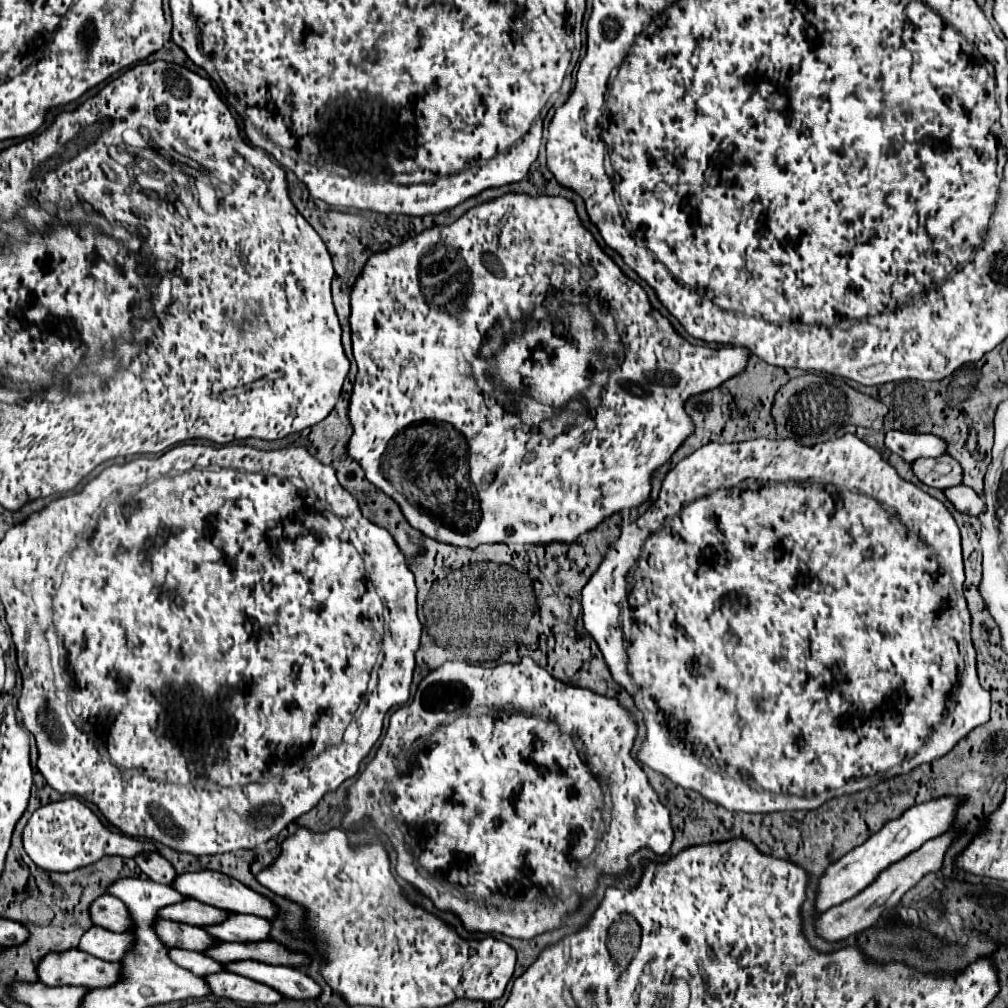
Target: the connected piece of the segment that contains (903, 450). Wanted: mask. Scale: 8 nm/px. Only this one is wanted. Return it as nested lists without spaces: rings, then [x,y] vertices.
[[[886,431],[886,447],[912,463],[918,457],[938,457],[946,453],[946,443],[934,435],[916,435],[902,431]]]

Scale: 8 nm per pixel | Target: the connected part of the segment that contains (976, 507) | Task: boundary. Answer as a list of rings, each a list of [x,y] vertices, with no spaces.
[[[958,485],[958,487],[948,487],[944,489],[944,495],[948,497],[948,501],[960,511],[960,513],[968,513],[968,515],[978,515],[984,511],[984,501],[966,485]]]

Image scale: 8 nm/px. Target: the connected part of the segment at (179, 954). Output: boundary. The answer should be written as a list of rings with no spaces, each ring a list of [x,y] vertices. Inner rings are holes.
[[[170,947],[170,959],[174,959],[174,963],[178,963],[180,967],[192,971],[194,975],[210,975],[210,973],[218,973],[224,971],[222,963],[202,955],[202,953],[194,953],[194,951],[178,951],[178,947]]]

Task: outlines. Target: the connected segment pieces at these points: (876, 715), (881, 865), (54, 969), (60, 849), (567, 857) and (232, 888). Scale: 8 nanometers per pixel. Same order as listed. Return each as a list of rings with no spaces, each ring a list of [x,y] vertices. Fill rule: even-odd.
[[[846,433],[842,437],[834,437],[826,443],[818,443],[818,445],[812,445],[812,447],[804,447],[794,439],[754,439],[754,441],[726,443],[726,445],[708,443],[708,445],[700,447],[698,451],[694,451],[690,457],[686,457],[684,467],[672,469],[666,475],[666,479],[662,481],[662,489],[660,489],[658,499],[650,505],[650,509],[644,515],[640,515],[636,521],[622,527],[620,539],[616,543],[612,543],[608,555],[602,561],[602,565],[598,567],[598,571],[590,577],[590,581],[582,589],[584,629],[598,643],[598,647],[600,647],[604,659],[606,659],[606,665],[612,673],[612,679],[618,685],[622,685],[634,699],[636,707],[642,713],[646,713],[646,715],[642,715],[644,723],[646,723],[646,739],[644,739],[642,749],[638,753],[638,761],[642,761],[650,769],[662,773],[664,777],[670,779],[672,783],[680,785],[682,789],[696,791],[704,799],[710,799],[710,801],[726,807],[728,811],[774,813],[774,811],[794,811],[794,809],[816,809],[822,803],[826,803],[828,799],[840,797],[840,795],[852,795],[852,793],[864,791],[866,787],[876,787],[880,781],[886,781],[886,779],[896,777],[896,775],[910,773],[914,767],[920,767],[922,763],[932,763],[934,759],[946,755],[972,729],[990,721],[990,693],[980,685],[980,679],[978,679],[978,673],[976,673],[976,653],[974,653],[972,641],[970,641],[970,629],[972,629],[970,623],[972,623],[972,619],[970,619],[970,611],[968,611],[968,605],[966,605],[966,599],[964,599],[964,593],[962,593],[964,580],[962,537],[960,537],[960,529],[958,529],[954,517],[950,515],[950,511],[944,507],[944,503],[930,497],[922,489],[918,489],[914,483],[904,481],[894,471],[894,467],[880,457],[880,453],[876,453],[870,445],[866,445],[856,435]],[[674,471],[684,473],[684,475],[678,475],[678,477],[680,479],[690,479],[690,481],[688,483],[686,481],[684,483],[674,483],[672,481]]]
[[[942,797],[942,799],[936,799],[936,801],[928,801],[928,803],[910,807],[908,811],[902,813],[902,817],[886,823],[866,843],[862,843],[860,847],[852,849],[842,859],[832,863],[832,867],[828,867],[826,873],[820,877],[816,911],[824,913],[826,909],[830,909],[834,905],[840,905],[846,899],[852,899],[862,889],[866,889],[888,865],[900,861],[904,855],[910,855],[912,851],[920,849],[926,841],[946,833],[950,823],[952,823],[952,819],[954,819],[954,815],[956,815],[958,803],[960,801],[954,799],[954,797]]]
[[[80,949],[50,951],[36,967],[38,979],[48,985],[106,987],[118,981],[118,963],[108,963]]]
[[[74,797],[52,801],[48,805],[38,807],[28,819],[22,839],[24,839],[26,853],[38,867],[46,871],[64,871],[64,873],[96,863],[104,855],[134,857],[138,853],[156,851],[152,843],[142,843],[134,837],[110,831],[90,807],[86,807],[82,801]]]
[[[524,657],[520,663],[504,663],[494,669],[486,669],[480,665],[468,665],[462,661],[448,661],[442,667],[430,671],[422,683],[418,685],[414,705],[404,705],[396,709],[390,717],[390,727],[386,737],[376,753],[376,757],[366,765],[358,781],[348,789],[348,815],[344,817],[342,825],[350,829],[360,817],[370,815],[382,831],[390,835],[390,839],[398,839],[396,851],[400,853],[398,859],[398,875],[404,877],[414,885],[414,875],[422,875],[426,879],[424,895],[432,897],[438,909],[450,909],[458,913],[464,927],[468,931],[482,931],[482,933],[502,933],[508,937],[522,937],[532,939],[544,931],[551,931],[563,926],[563,918],[569,916],[572,909],[578,907],[582,897],[590,897],[596,887],[598,873],[624,873],[630,869],[628,855],[638,851],[640,847],[650,847],[654,853],[664,855],[674,839],[670,827],[670,813],[658,801],[658,795],[648,785],[648,779],[640,765],[630,757],[630,749],[636,737],[636,723],[628,715],[624,707],[618,705],[616,699],[602,697],[590,689],[572,687],[558,679],[554,679],[548,671],[536,665],[530,657]],[[384,791],[386,801],[392,807],[394,819],[382,811]],[[414,851],[426,851],[426,859],[422,855],[414,855]]]
[[[204,869],[204,871],[196,871],[196,873],[182,873],[182,875],[176,875],[176,879],[172,881],[172,887],[180,893],[180,895],[186,895],[186,897],[192,897],[192,899],[198,899],[206,905],[214,905],[218,909],[224,909],[224,911],[242,911],[242,913],[250,913],[250,915],[258,915],[258,917],[266,917],[266,919],[272,919],[276,909],[274,905],[254,893],[252,889],[248,889],[246,885],[242,885],[240,881],[224,875],[224,873],[218,873],[218,871],[210,871],[210,869]]]

